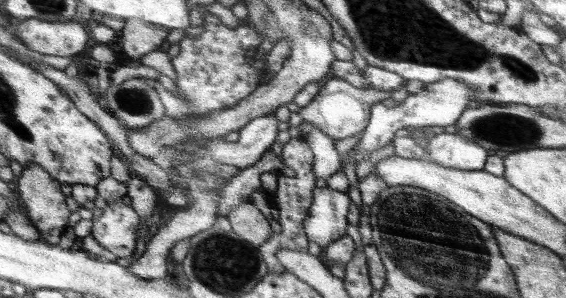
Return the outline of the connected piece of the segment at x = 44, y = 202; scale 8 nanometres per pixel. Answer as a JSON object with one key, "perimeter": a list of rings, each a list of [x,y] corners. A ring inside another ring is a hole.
{"perimeter":[[[33,163],[30,167],[23,168],[23,174],[18,180],[18,190],[21,201],[28,211],[33,224],[42,232],[44,239],[51,244],[60,243],[62,235],[66,233],[70,225],[72,211],[66,203],[66,195],[62,191],[62,182],[58,181],[49,171],[39,163]]]}

